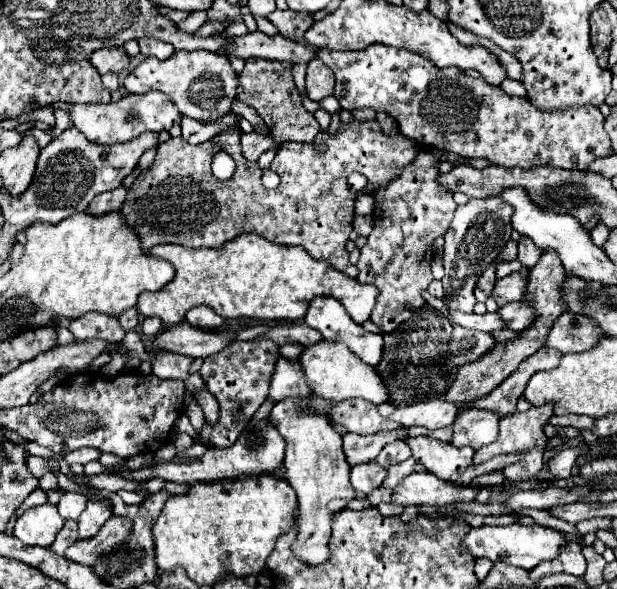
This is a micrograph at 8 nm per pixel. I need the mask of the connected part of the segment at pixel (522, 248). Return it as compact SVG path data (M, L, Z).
M521 237L521 241L519 241L519 261L525 265L525 267L533 267L537 261L539 261L539 257L541 257L541 249L537 249L537 245L531 241L531 239L527 239L527 237Z

